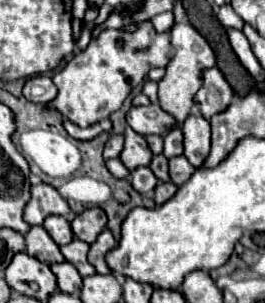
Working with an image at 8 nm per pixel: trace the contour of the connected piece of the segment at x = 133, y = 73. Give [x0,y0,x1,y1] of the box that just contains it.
[47,21,169,127]

